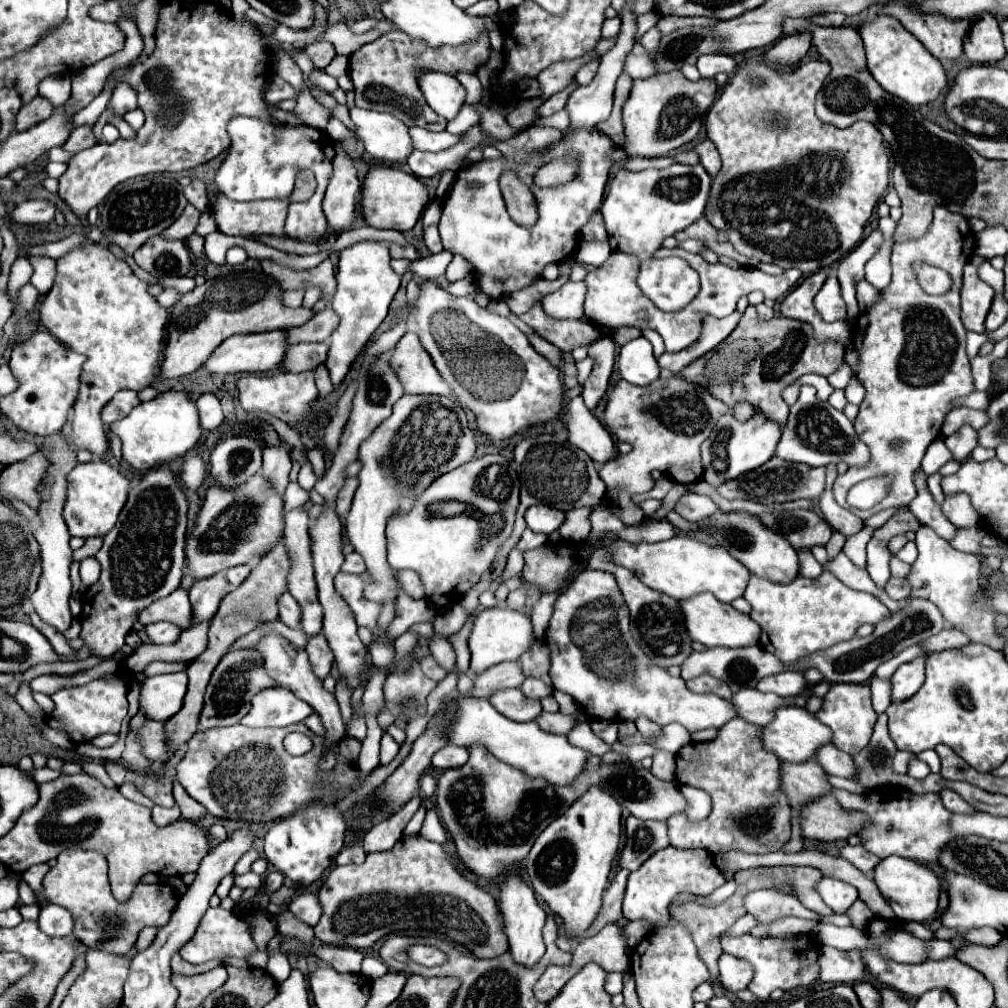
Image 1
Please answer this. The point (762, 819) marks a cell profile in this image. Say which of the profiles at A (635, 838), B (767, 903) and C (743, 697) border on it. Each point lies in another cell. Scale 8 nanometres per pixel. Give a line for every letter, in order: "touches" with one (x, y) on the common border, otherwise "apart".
A: touches (667, 832)
B: apart
C: touches (750, 721)

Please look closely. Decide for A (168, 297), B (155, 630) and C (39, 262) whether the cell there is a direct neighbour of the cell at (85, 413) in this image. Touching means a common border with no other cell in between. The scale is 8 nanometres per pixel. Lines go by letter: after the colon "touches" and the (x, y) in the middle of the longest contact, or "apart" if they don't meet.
A: touches (161, 304)
B: apart
C: touches (54, 277)

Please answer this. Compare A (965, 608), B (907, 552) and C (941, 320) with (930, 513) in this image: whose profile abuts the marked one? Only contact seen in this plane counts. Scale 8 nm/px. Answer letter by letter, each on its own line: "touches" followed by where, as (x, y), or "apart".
A: touches (935, 533)
B: apart
C: touches (914, 485)

